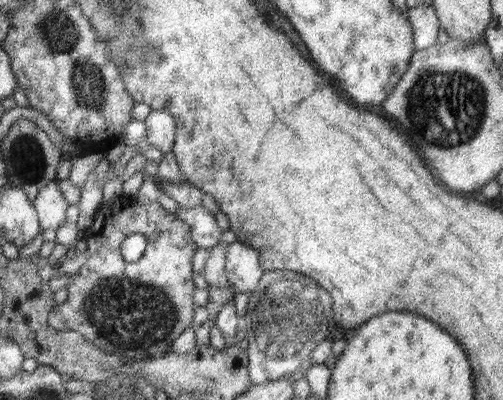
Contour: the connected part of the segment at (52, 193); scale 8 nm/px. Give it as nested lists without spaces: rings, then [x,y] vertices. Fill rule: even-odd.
[[[51,181],[35,197],[35,207],[38,208],[39,220],[41,220],[44,230],[54,229],[57,231],[67,218],[68,206],[59,189],[58,181]]]

